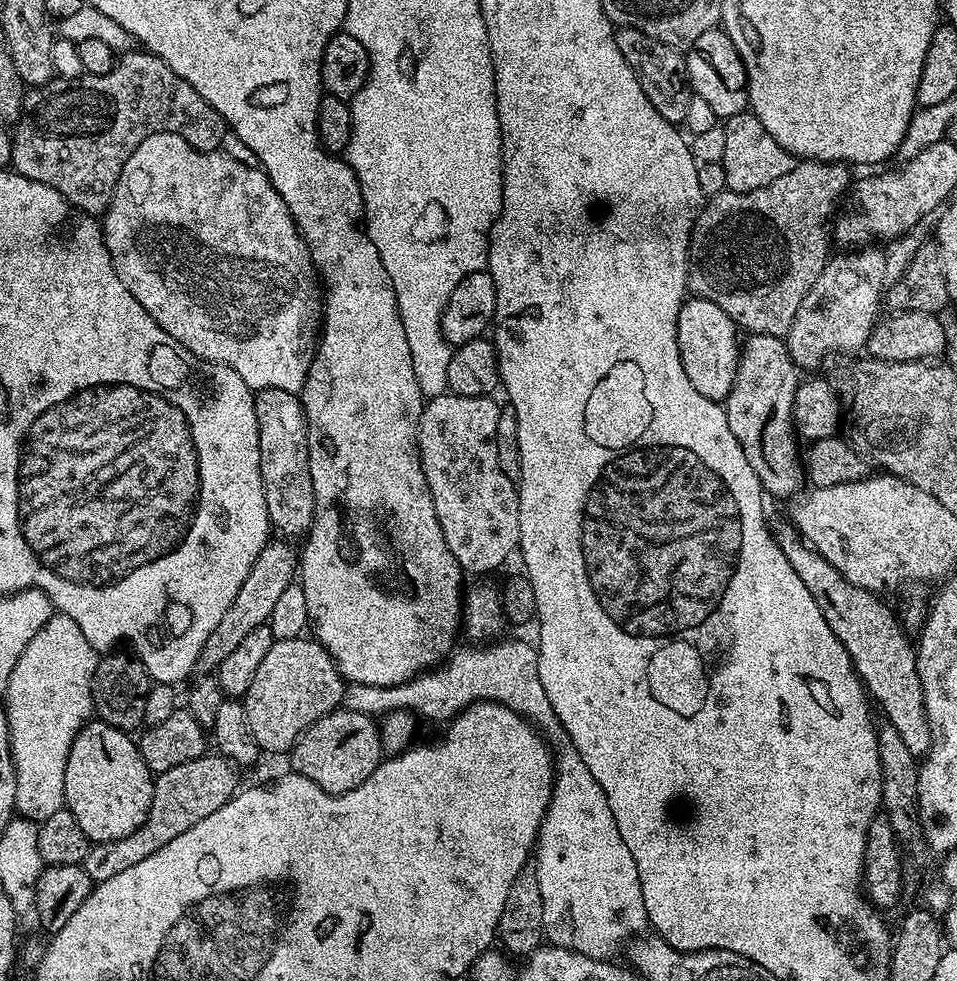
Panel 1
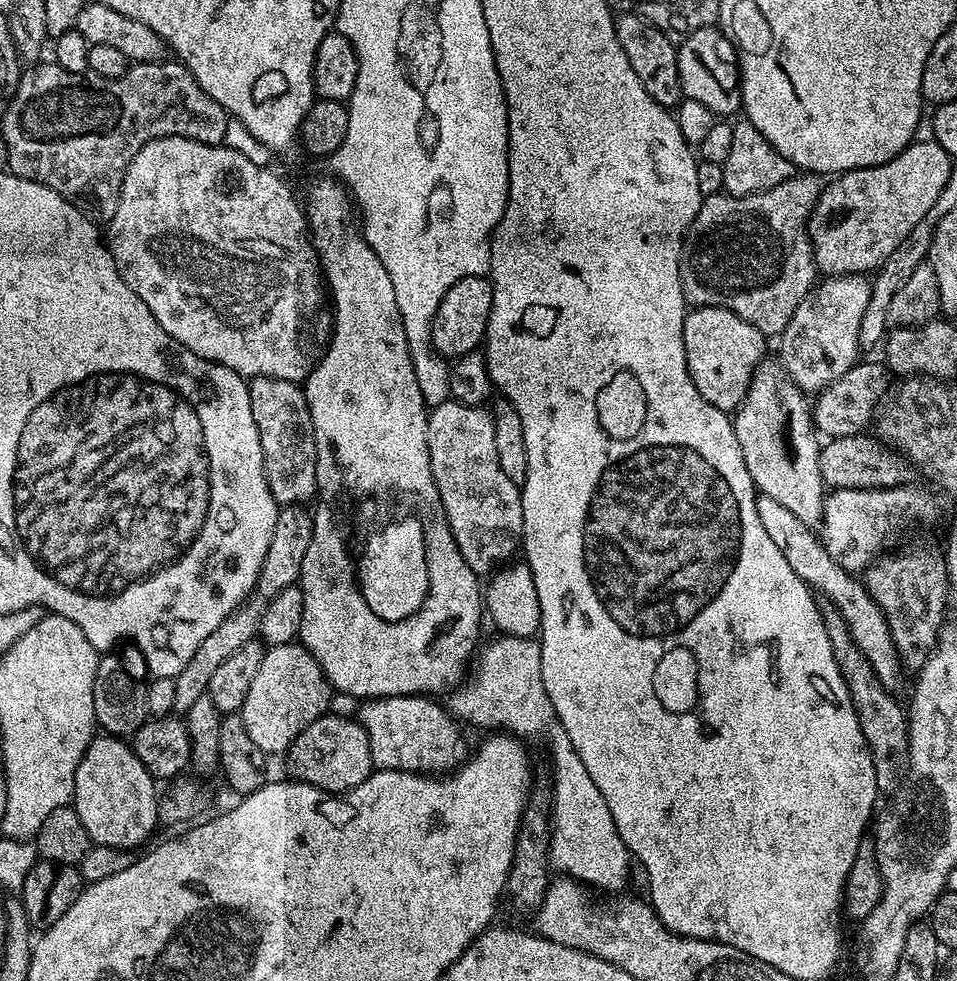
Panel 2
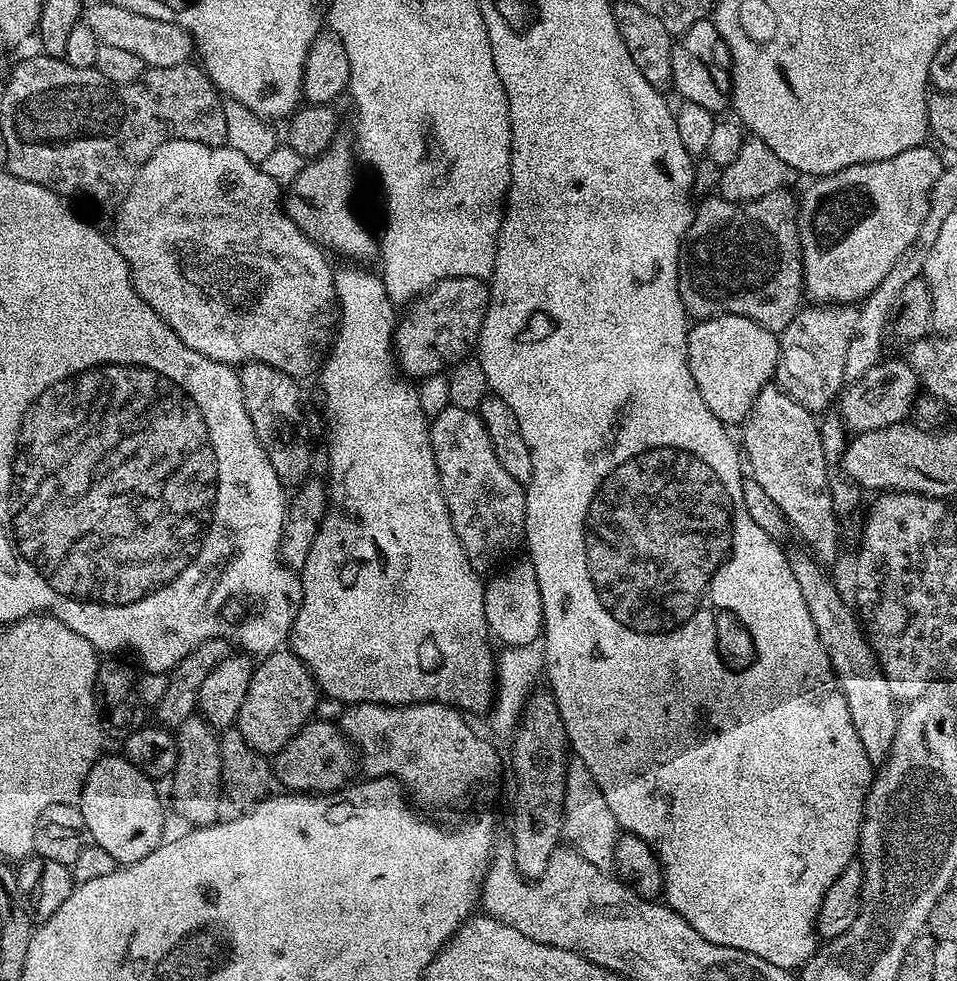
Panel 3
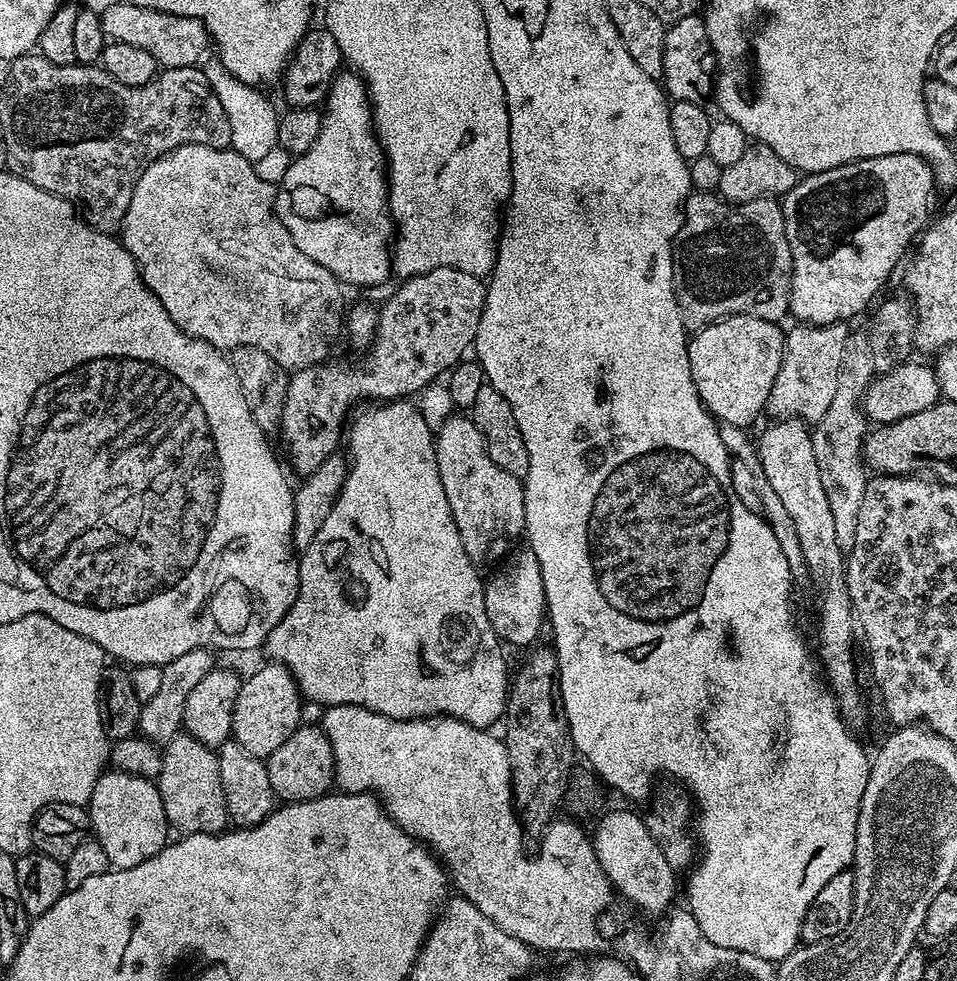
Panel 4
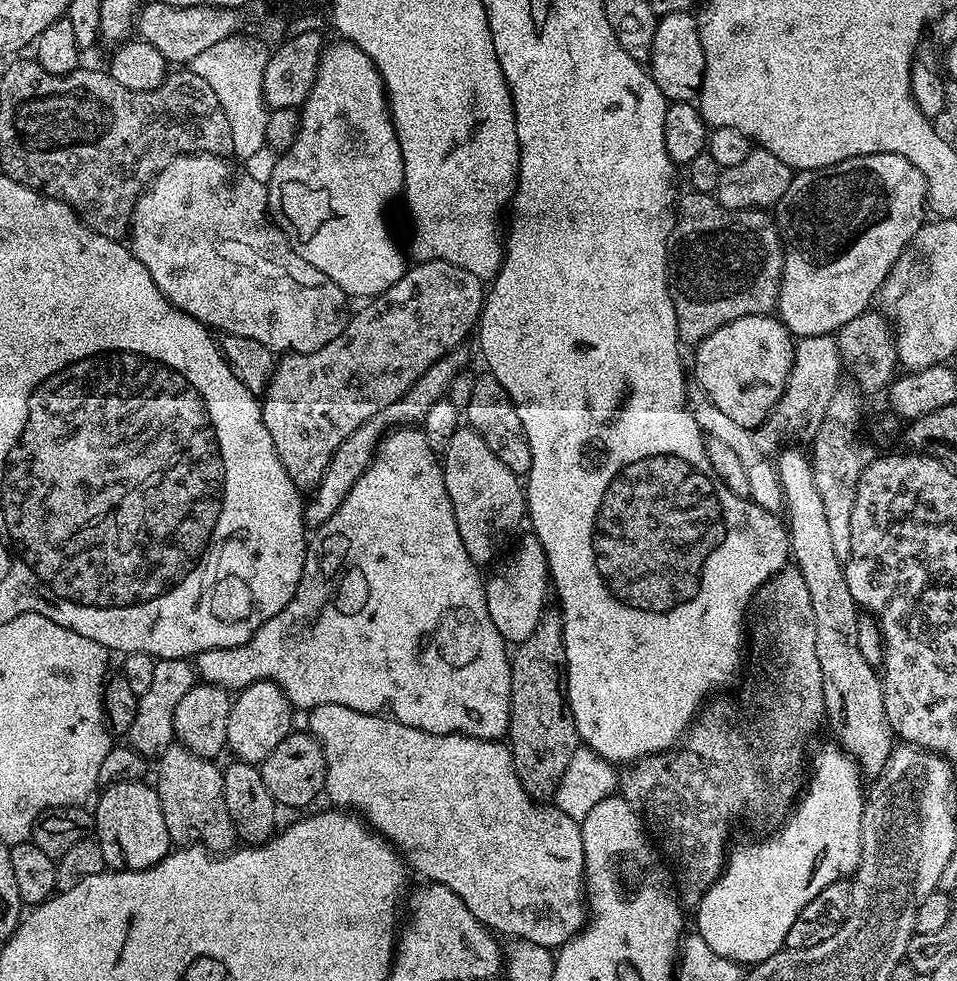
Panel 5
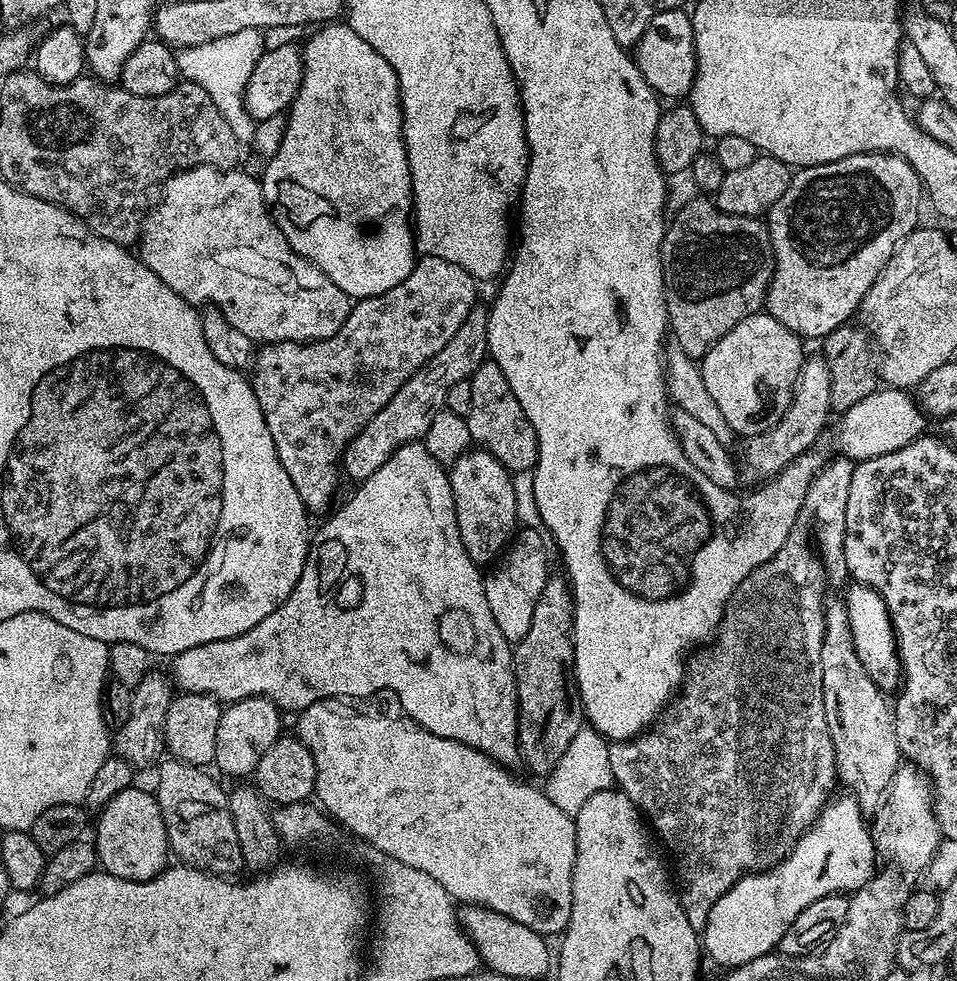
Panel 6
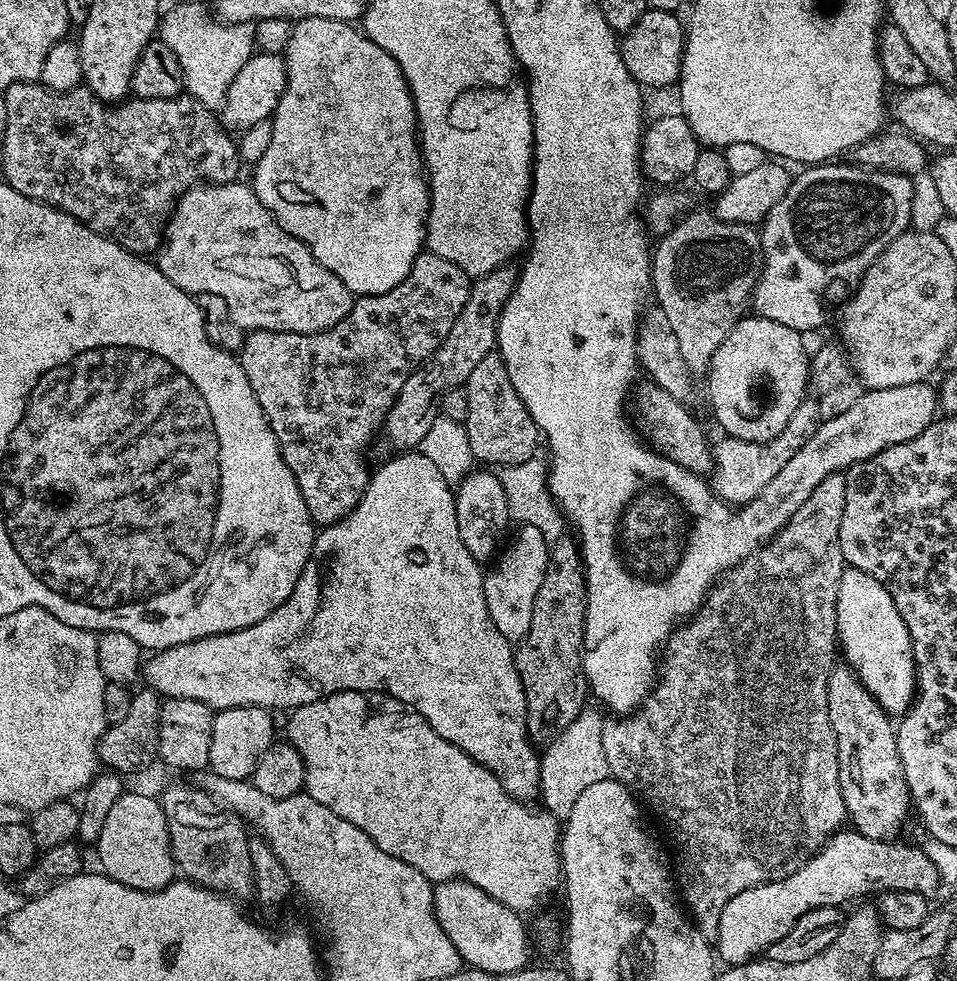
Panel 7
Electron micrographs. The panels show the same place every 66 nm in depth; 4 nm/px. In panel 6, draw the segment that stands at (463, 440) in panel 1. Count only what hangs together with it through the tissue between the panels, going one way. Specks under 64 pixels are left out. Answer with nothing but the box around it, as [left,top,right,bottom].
[448,450,518,566]

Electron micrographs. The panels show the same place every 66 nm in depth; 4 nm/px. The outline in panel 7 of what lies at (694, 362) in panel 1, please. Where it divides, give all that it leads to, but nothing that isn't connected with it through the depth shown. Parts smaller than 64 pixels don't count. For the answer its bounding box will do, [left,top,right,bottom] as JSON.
[706,314,810,442]

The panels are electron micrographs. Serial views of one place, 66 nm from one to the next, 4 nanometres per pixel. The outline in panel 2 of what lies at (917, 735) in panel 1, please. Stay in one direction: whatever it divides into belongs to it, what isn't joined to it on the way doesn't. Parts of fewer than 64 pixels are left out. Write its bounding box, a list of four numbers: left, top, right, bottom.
[756,494,906,693]

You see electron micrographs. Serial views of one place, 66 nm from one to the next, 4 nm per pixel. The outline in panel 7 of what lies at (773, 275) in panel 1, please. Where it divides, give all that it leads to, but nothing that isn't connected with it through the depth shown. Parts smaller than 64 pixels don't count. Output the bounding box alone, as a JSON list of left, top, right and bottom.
[652,211,764,374]

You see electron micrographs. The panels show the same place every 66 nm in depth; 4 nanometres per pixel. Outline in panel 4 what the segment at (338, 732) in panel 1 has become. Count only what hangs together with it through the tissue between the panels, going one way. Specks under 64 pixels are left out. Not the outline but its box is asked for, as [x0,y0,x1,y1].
[266,724,336,804]

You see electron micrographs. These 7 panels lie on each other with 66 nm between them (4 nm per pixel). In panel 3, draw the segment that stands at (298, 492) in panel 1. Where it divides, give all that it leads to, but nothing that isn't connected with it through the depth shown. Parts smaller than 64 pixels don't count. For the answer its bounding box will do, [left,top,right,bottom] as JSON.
[239,360,312,486]

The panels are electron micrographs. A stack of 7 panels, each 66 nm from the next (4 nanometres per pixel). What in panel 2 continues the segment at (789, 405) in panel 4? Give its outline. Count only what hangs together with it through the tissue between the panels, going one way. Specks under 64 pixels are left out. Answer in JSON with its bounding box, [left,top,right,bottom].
[778,275,872,394]

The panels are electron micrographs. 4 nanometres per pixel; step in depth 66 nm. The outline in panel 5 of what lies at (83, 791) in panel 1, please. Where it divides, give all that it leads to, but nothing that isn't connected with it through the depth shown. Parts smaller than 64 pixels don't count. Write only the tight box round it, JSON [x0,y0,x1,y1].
[94,780,173,872]

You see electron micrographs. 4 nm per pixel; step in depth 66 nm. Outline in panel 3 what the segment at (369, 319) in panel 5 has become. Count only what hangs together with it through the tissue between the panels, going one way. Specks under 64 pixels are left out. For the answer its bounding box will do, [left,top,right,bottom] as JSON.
[394,276,490,378]

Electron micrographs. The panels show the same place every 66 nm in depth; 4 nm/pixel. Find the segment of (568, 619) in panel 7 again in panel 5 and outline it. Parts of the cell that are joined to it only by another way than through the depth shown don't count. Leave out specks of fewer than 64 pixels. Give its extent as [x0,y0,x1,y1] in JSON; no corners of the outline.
[506,610,578,802]

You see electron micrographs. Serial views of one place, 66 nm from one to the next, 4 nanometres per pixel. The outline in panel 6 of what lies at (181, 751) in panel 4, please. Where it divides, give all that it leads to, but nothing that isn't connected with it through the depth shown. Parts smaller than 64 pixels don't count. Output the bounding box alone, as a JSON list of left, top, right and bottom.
[154,758,245,877]

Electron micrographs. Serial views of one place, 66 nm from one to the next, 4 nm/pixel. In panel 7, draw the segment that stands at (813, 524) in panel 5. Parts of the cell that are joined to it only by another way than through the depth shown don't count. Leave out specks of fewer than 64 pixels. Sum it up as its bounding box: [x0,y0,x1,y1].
[826,662,910,841]

